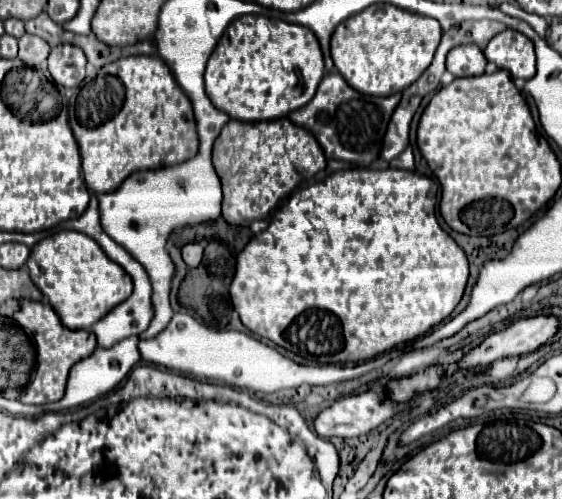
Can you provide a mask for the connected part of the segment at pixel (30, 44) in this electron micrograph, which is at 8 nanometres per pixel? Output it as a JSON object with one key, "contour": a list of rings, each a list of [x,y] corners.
{"contour":[[[22,35],[18,39],[18,45],[20,45],[20,51],[18,51],[18,57],[24,61],[24,63],[30,63],[30,65],[40,65],[48,59],[50,55],[50,45],[36,37],[36,35]]]}

